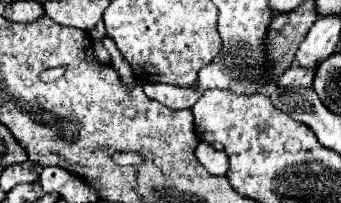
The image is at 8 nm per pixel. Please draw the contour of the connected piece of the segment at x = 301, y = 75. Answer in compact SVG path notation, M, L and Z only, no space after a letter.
M292 65L276 81L276 85L278 87L312 87L312 79L314 79L314 71L312 69L304 69L300 65Z

